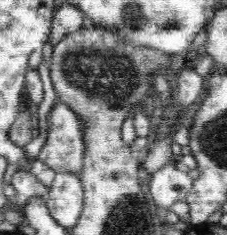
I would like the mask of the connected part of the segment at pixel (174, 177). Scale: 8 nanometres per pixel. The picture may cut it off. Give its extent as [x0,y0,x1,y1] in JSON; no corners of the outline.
[149,158,194,207]

